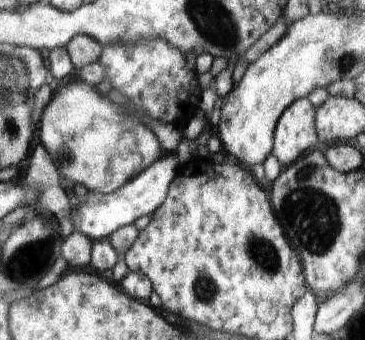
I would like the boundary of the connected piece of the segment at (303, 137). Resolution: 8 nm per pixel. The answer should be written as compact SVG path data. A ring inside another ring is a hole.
M298 98L281 114L275 126L272 154L283 168L291 166L318 142L315 109L308 98Z

